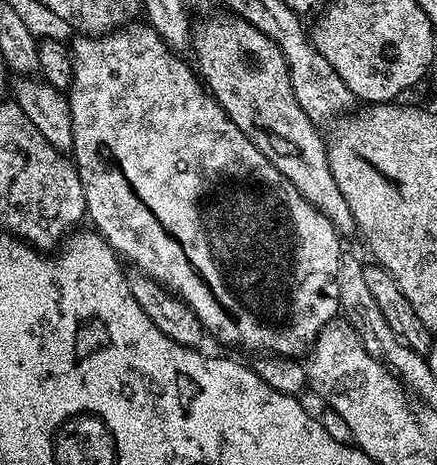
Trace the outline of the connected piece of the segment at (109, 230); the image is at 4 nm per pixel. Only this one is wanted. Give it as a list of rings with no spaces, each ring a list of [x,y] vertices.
[[[127,24],[113,29],[110,33],[98,36],[79,36],[70,47],[73,58],[73,84],[69,91],[71,103],[71,119],[73,120],[73,161],[81,176],[81,184],[85,188],[85,204],[90,225],[99,231],[99,235],[107,241],[120,259],[126,260],[134,269],[148,274],[154,282],[160,282],[171,293],[189,307],[201,320],[212,338],[216,338],[224,347],[247,346],[251,350],[259,350],[263,356],[302,359],[310,355],[317,336],[330,322],[336,321],[339,309],[339,293],[337,292],[337,268],[341,257],[339,241],[341,235],[335,225],[330,222],[297,188],[272,164],[229,120],[229,116],[221,108],[221,104],[208,91],[196,73],[186,62],[186,57],[170,50],[165,40],[150,24],[133,26]]]

